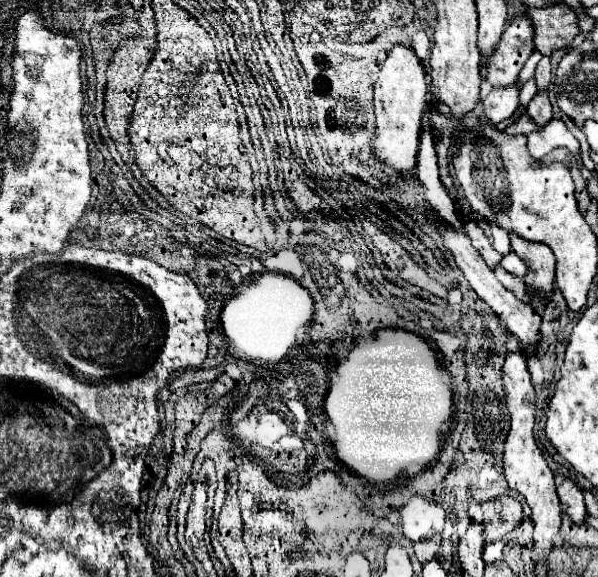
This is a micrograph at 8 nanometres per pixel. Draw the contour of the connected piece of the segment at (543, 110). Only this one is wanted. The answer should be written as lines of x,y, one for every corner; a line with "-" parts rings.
538,91
530,105
528,105
528,115
538,123
538,127
542,129
550,119
552,119
552,107
548,101
548,93
546,91

